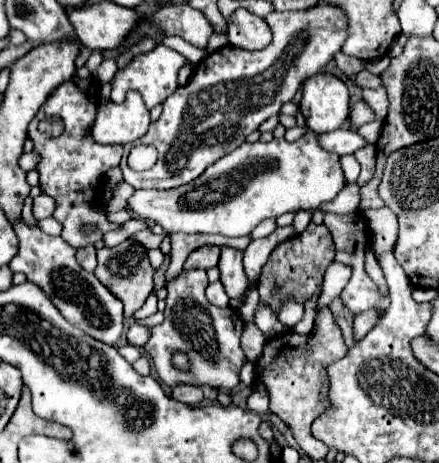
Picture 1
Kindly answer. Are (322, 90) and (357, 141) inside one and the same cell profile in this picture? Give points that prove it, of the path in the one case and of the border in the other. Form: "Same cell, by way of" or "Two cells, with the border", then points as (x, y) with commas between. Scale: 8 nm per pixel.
Two cells, with the border (316, 135), (325, 132), (332, 132), (333, 130), (337, 130), (337, 128), (344, 127)

